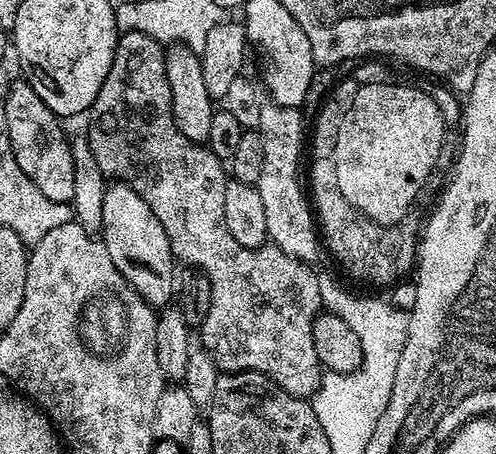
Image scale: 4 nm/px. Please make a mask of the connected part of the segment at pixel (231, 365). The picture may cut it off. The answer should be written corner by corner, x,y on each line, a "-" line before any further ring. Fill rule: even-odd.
123,31
119,34
118,44
112,57
112,65
108,69
108,77
104,77
104,85
100,85
100,93
90,107
88,118
90,118
90,128
84,131
84,138
90,142
92,154
96,156
102,174
106,176
107,180
126,183
140,197
144,197
144,205
148,205
148,209
152,209
152,213
156,213
156,221
160,221
160,225
164,225
164,233
168,233
168,241
175,260
179,264
186,263
182,265
187,268
202,271
208,277
212,285
212,305
208,305
208,317
204,317
200,328
201,346
212,357
212,361
216,361
219,372
255,371
276,381
276,385
280,385
280,389
284,389
289,395
295,395
301,399
314,396
318,392
318,386
324,374
324,369
316,357
316,345
312,345
314,318
323,310
318,275
316,271
313,271
315,268
309,263
302,263
296,257
284,253
284,249
273,245
260,247
240,245
240,241
236,241
232,237
232,233
228,233
228,225
224,221
224,189
228,182
227,168
224,166
223,160
218,159
206,145
194,143
188,137
184,137
184,133
180,133
172,113
172,93
168,89
168,77
166,76
166,52
159,40
152,38
148,33
139,31

